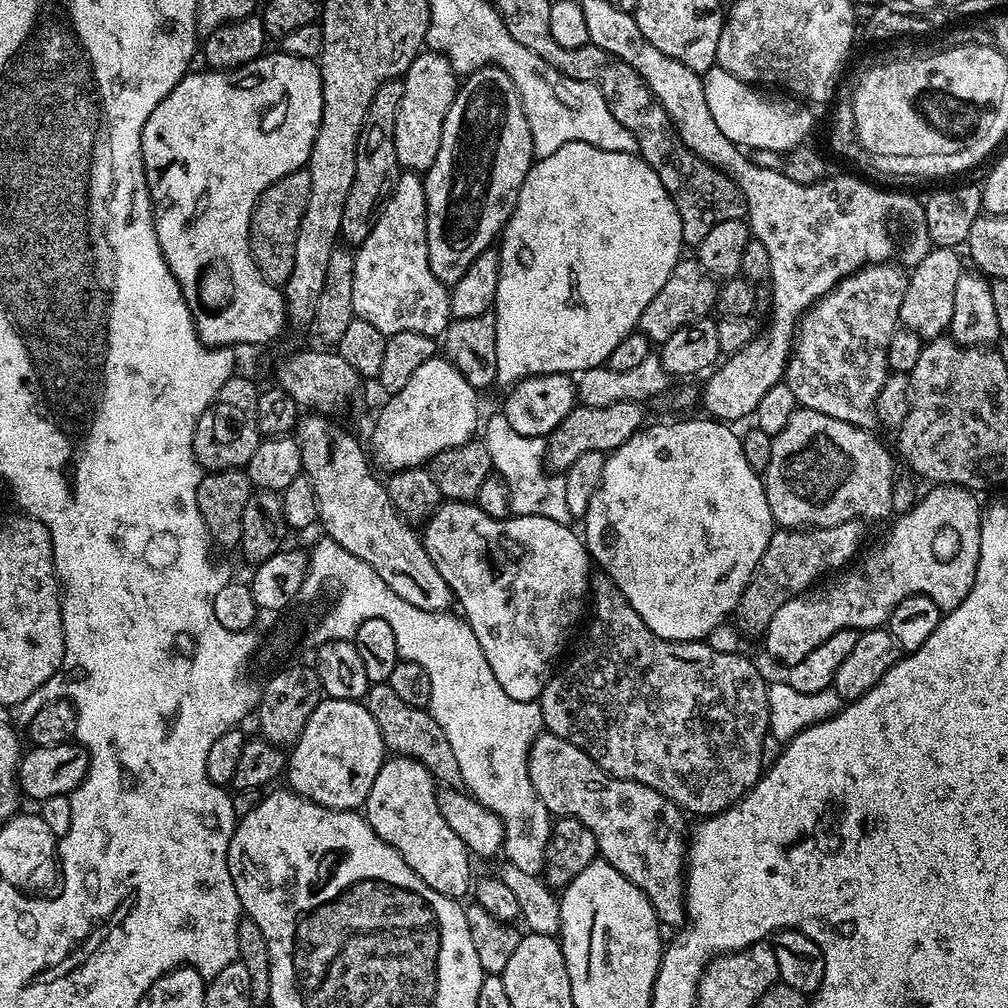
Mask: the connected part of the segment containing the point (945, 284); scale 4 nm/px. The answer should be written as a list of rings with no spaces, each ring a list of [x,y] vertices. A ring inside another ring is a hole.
[[[932,247],[922,262],[911,265],[907,273],[908,285],[902,294],[900,324],[927,342],[945,335],[954,318],[954,289],[962,271],[961,253],[954,248]]]

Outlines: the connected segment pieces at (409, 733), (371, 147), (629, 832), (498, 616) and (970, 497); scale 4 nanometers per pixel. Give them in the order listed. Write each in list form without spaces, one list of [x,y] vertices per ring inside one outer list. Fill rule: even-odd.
[[[373,684],[368,689],[366,697],[366,707],[378,722],[378,730],[384,739],[384,747],[389,753],[398,756],[408,756],[412,760],[422,762],[426,770],[430,770],[432,779],[444,786],[456,786],[461,783],[458,762],[454,759],[454,750],[450,750],[450,741],[446,739],[446,734],[438,722],[434,722],[432,713],[419,708],[409,706],[407,702],[402,702],[394,690],[386,684]]]
[[[403,79],[388,80],[380,87],[378,94],[374,94],[368,107],[356,151],[356,177],[342,210],[340,234],[345,245],[360,245],[368,237],[370,230],[374,230],[374,222],[378,222],[380,211],[384,209],[384,203],[391,196],[396,180],[400,177],[402,169],[398,154],[394,154],[394,122],[396,111],[402,102],[403,89]]]
[[[547,730],[541,731],[536,741],[528,747],[528,777],[553,817],[569,816],[594,834],[597,853],[614,866],[634,886],[638,886],[650,898],[661,925],[685,923],[684,886],[686,883],[686,828],[684,832],[685,813],[673,800],[668,800],[653,788],[642,786],[636,780],[613,780],[578,746],[558,738]]]
[[[449,500],[441,503],[436,511],[428,517],[423,528],[422,539],[426,554],[430,558],[430,562],[434,562],[434,566],[438,566],[438,574],[442,574],[442,578],[446,578],[458,608],[460,604],[461,610],[459,609],[459,611],[462,613],[463,619],[467,620],[469,626],[474,630],[474,638],[478,638],[478,646],[482,646],[482,654],[486,654],[486,662],[490,662],[490,670],[494,670],[494,678],[498,678],[498,686],[502,686],[502,690],[506,690],[506,694],[510,694],[510,698],[514,698],[518,702],[539,701],[548,684],[549,676],[553,675],[552,663],[555,662],[556,655],[563,650],[564,643],[567,642],[568,635],[572,632],[572,627],[580,620],[580,615],[583,612],[585,615],[586,612],[586,601],[590,596],[590,577],[594,572],[594,564],[588,555],[588,545],[584,543],[581,533],[577,529],[575,532],[568,524],[559,524],[550,518],[541,516],[512,514],[499,520],[483,512],[476,503],[462,500]]]
[[[937,484],[929,489],[909,512],[895,517],[888,541],[877,556],[865,551],[847,569],[848,577],[840,576],[833,584],[821,583],[815,591],[802,592],[778,606],[762,633],[765,650],[778,663],[791,666],[802,662],[833,630],[859,625],[860,616],[889,616],[894,607],[892,584],[904,584],[905,593],[930,597],[941,610],[957,608],[970,594],[978,570],[982,500],[973,489],[957,484]]]

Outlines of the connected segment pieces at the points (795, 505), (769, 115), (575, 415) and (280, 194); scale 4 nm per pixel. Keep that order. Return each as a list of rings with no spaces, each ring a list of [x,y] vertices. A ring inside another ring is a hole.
[[[797,407],[796,412],[790,414],[790,422],[786,422],[786,426],[782,426],[779,434],[772,437],[770,462],[768,463],[768,468],[762,473],[764,489],[766,490],[766,502],[768,503],[767,508],[770,510],[773,521],[780,528],[807,529],[809,526],[825,528],[826,526],[838,526],[842,522],[850,522],[851,520],[860,520],[863,518],[865,521],[868,521],[874,519],[875,516],[889,515],[892,512],[892,486],[894,483],[894,475],[892,476],[892,456],[888,453],[887,446],[882,441],[875,440],[872,435],[873,433],[869,429],[859,428],[850,422],[842,422],[838,418],[830,418],[830,414],[822,414],[818,410]]]
[[[719,66],[703,73],[702,79],[706,90],[706,106],[710,106],[710,115],[718,125],[718,130],[745,149],[757,148],[787,154],[793,148],[801,147],[812,132],[813,109],[799,99],[784,94],[767,96],[764,93],[767,91],[744,83]]]
[[[634,400],[614,402],[614,406],[586,406],[580,404],[562,418],[560,425],[546,437],[544,463],[553,473],[563,474],[582,454],[598,450],[605,454],[612,452],[626,442],[635,432],[645,427],[643,403]]]
[[[302,167],[271,184],[258,198],[252,211],[248,231],[250,254],[258,270],[262,270],[266,279],[277,286],[283,286],[294,270],[294,242],[298,238],[302,214],[306,214],[306,202],[310,202],[311,193],[310,174],[307,167]]]

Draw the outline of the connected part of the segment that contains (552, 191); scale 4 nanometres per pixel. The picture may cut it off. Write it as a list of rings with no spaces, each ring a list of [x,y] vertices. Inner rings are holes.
[[[566,142],[566,146],[558,146],[554,154],[536,160],[522,182],[522,190],[518,190],[518,202],[498,240],[500,273],[498,274],[498,294],[494,305],[496,349],[498,350],[496,384],[511,386],[520,380],[525,380],[528,376],[545,376],[555,372],[579,374],[588,368],[601,367],[607,361],[610,350],[614,350],[614,346],[618,346],[622,338],[637,331],[642,318],[642,310],[646,310],[646,306],[650,306],[651,300],[654,299],[654,294],[658,294],[658,290],[666,286],[666,278],[670,278],[674,266],[682,259],[680,248],[684,247],[682,222],[678,210],[666,186],[662,186],[662,178],[654,174],[654,170],[639,154],[602,150],[586,142]]]

